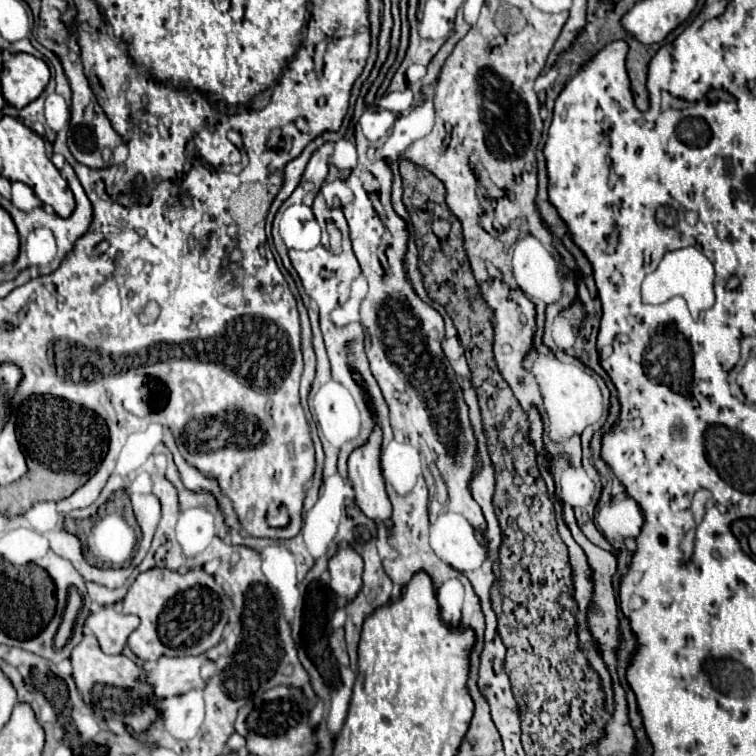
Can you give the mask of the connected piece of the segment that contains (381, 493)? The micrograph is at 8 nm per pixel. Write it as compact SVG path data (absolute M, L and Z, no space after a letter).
M376 427L366 445L354 449L348 459L348 479L356 495L360 511L378 525L392 527L392 505L386 495L384 477L380 471L380 443L382 431Z

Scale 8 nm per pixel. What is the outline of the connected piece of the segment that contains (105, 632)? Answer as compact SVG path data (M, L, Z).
M104 607L86 619L86 627L98 639L98 645L108 655L118 655L128 635L138 627L140 619L136 615L122 615L114 607Z

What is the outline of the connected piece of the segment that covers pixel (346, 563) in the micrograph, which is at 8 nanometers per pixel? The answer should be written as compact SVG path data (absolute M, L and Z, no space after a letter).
M340 547L338 553L330 559L330 589L344 597L346 601L356 599L362 591L362 563L360 555L350 547Z

